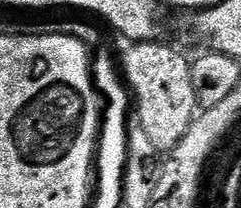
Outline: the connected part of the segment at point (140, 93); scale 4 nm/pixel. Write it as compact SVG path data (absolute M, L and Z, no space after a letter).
M133 42L128 47L125 57L119 60L119 64L123 69L124 83L131 89L131 96L135 101L135 112L137 108L136 123L143 130L147 130L147 138L151 138L151 142L155 142L158 150L172 150L187 134L188 128L193 125L199 112L197 91L193 85L193 65L190 57L187 58L183 53L168 48L165 42Z

